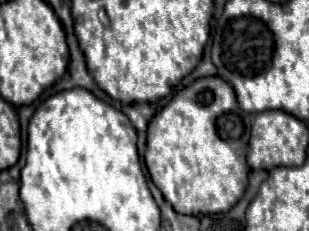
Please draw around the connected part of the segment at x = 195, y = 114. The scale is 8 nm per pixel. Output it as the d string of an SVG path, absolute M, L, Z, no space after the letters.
M202 77L192 85L178 91L172 101L158 111L148 125L146 141L146 167L154 185L162 191L164 199L172 203L176 213L184 215L212 215L228 211L234 203L240 201L248 187L250 167L246 163L244 147L248 149L250 139L250 117L244 113L238 103L230 83L224 83L220 77Z

